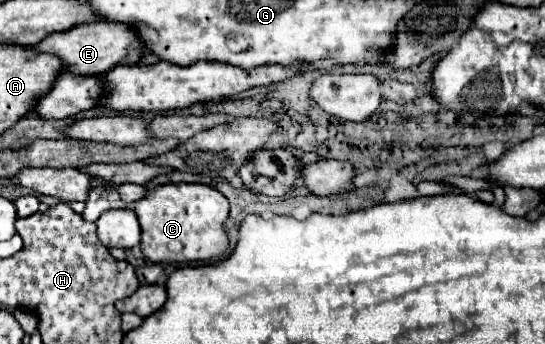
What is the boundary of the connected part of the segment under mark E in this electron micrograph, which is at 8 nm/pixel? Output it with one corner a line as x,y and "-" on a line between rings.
86,22
80,26
72,26
70,30
64,32
54,32
36,46
32,46
34,52
50,52
62,60
62,72
64,74
74,74
74,76
100,76
112,70
114,66
126,62
124,58
128,56
128,64
136,64
142,56
142,42
140,38
130,30
126,24
118,22

